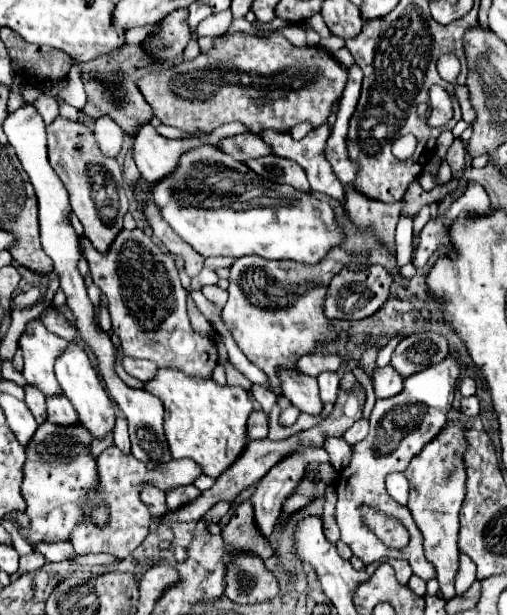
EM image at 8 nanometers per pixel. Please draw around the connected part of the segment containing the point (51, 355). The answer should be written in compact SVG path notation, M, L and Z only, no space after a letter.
M40 319L28 323L34 329L34 335L20 337L20 349L24 353L24 371L22 375L34 387L38 387L46 397L62 395L62 389L54 377L54 361L66 351L68 341L54 337L46 331Z

